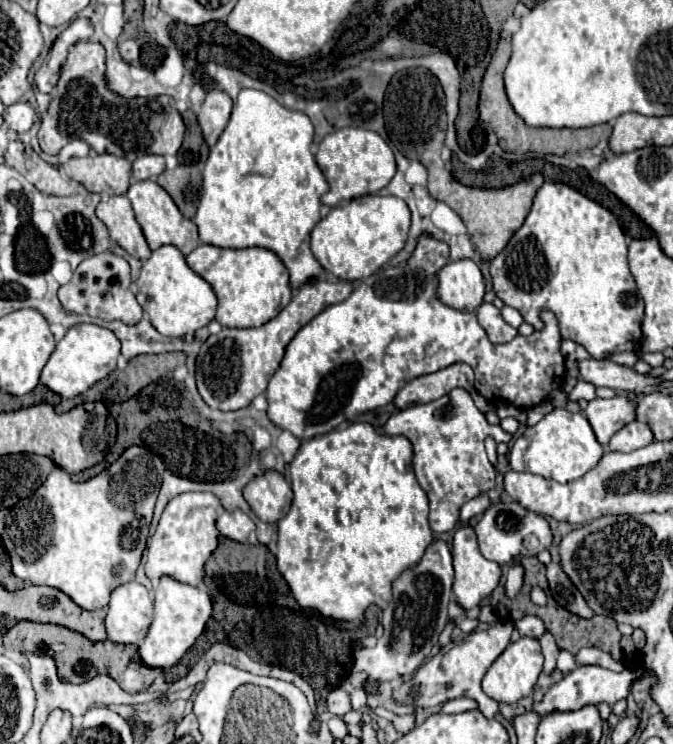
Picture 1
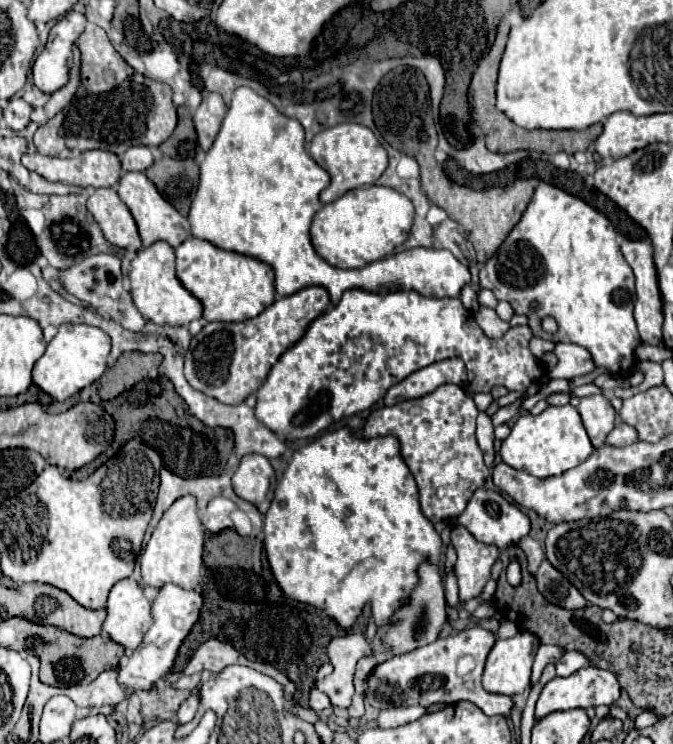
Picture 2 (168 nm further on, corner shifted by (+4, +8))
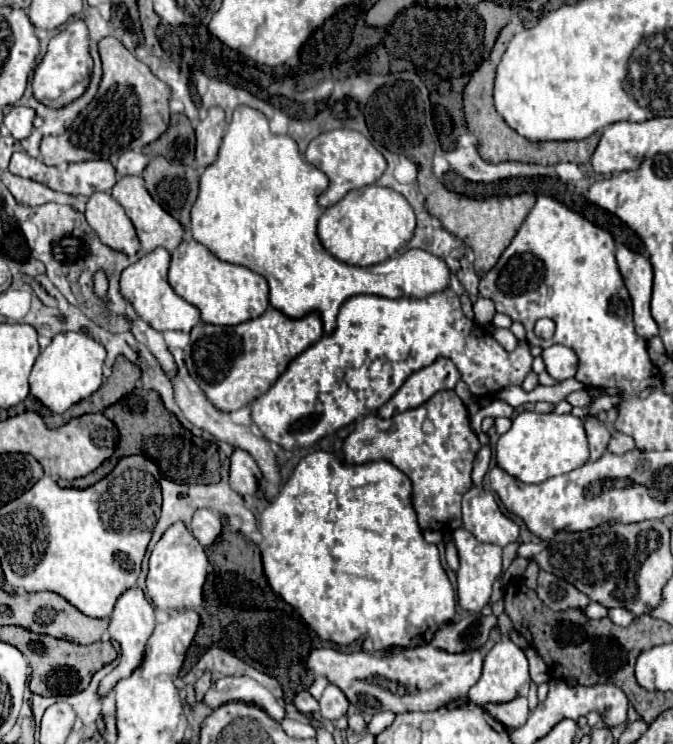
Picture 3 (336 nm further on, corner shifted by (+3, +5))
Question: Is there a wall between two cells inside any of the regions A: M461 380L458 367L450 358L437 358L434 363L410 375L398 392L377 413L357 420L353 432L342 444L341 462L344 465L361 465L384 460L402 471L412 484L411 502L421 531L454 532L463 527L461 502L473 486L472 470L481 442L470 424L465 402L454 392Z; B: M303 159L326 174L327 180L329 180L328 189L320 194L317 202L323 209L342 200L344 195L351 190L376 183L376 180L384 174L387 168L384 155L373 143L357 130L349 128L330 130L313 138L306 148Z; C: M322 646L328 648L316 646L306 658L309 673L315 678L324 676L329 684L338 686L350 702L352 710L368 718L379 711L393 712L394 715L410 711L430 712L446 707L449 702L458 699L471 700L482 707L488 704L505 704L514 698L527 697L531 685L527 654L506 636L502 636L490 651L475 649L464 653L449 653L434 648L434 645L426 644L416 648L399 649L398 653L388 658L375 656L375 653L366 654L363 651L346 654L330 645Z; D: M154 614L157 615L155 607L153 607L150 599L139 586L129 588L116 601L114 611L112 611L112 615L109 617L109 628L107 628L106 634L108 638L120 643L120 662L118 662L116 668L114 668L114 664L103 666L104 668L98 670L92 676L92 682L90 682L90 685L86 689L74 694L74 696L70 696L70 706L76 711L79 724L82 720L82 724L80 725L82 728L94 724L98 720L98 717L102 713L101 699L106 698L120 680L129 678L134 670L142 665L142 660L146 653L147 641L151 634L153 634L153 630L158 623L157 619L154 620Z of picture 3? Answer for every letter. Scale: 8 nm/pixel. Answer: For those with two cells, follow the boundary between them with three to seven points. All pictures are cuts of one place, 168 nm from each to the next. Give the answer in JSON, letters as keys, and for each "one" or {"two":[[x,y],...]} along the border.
{"A":{"two":[[453,390],[442,389],[436,391],[420,405],[394,413],[387,418],[376,414]]},"B":"one","C":{"two":[[484,651],[480,675],[469,688],[466,695],[467,698]]},"D":{"two":[[114,668],[97,683],[96,692],[101,698]]}}

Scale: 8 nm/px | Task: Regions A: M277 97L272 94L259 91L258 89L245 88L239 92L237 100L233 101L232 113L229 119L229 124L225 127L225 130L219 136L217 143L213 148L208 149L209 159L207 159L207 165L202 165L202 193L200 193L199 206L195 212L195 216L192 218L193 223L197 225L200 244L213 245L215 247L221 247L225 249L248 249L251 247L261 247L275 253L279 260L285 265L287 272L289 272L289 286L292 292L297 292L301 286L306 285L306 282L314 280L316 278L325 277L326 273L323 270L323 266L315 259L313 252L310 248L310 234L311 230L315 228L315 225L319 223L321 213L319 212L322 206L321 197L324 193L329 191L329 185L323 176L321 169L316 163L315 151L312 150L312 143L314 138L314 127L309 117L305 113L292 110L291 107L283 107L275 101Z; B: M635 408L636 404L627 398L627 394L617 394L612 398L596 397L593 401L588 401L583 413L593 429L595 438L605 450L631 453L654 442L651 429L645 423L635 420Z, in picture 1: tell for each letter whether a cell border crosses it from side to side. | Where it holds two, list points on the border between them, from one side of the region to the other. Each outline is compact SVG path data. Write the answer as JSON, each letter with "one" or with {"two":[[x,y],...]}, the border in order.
{"A":"one","B":{"two":[[636,420],[627,422],[608,441],[607,449]]}}

